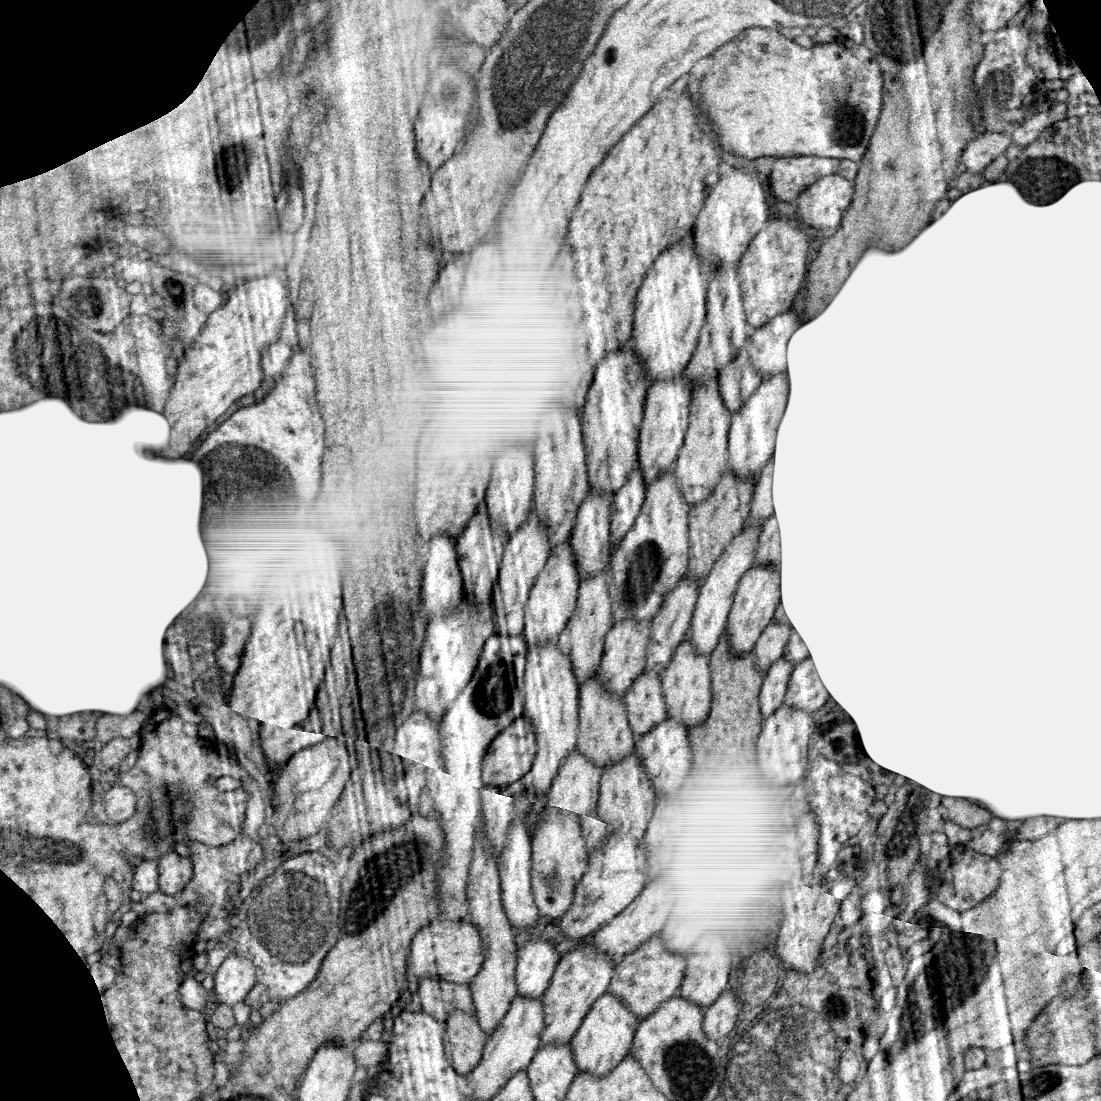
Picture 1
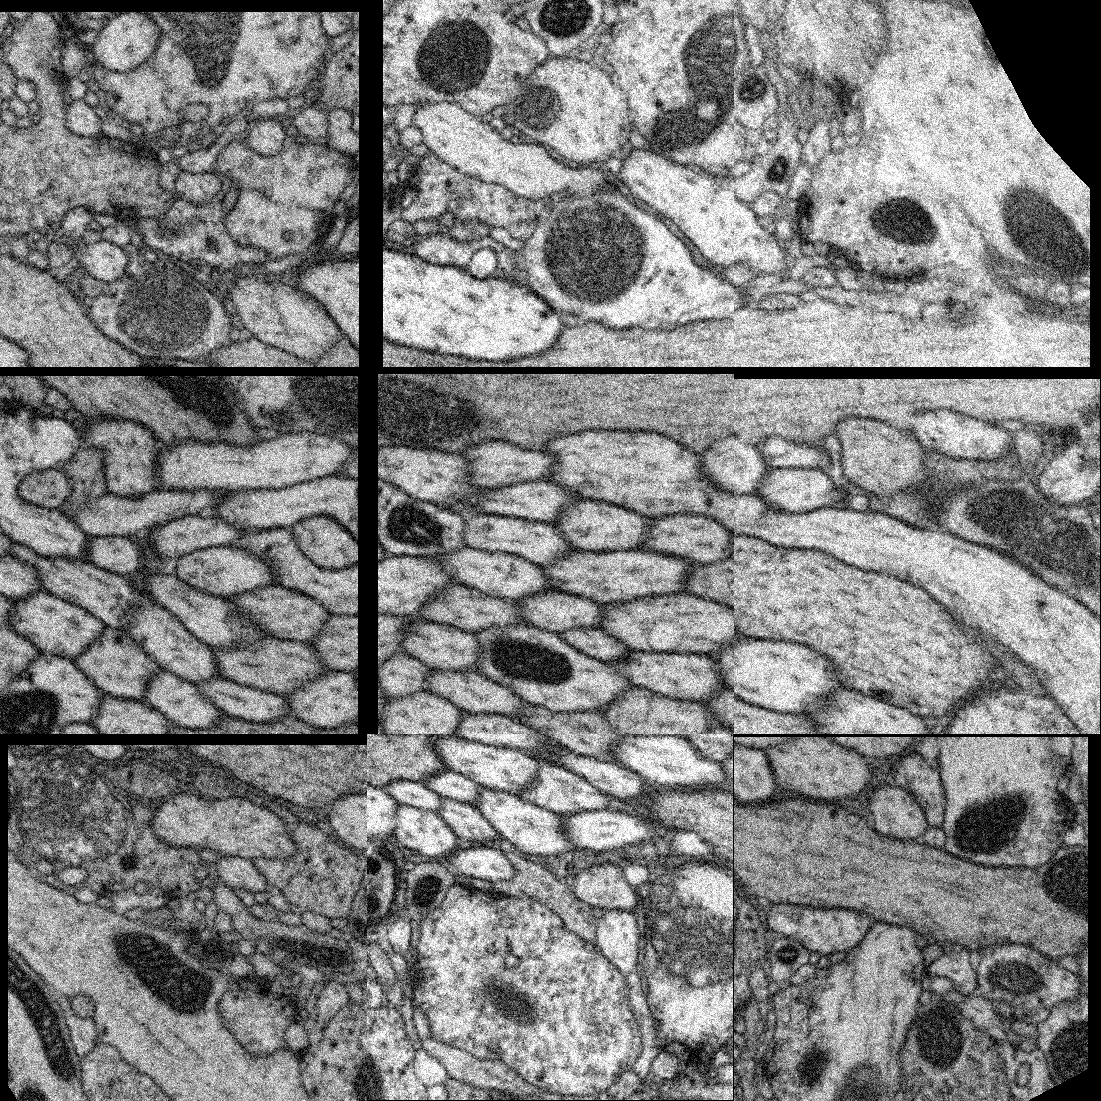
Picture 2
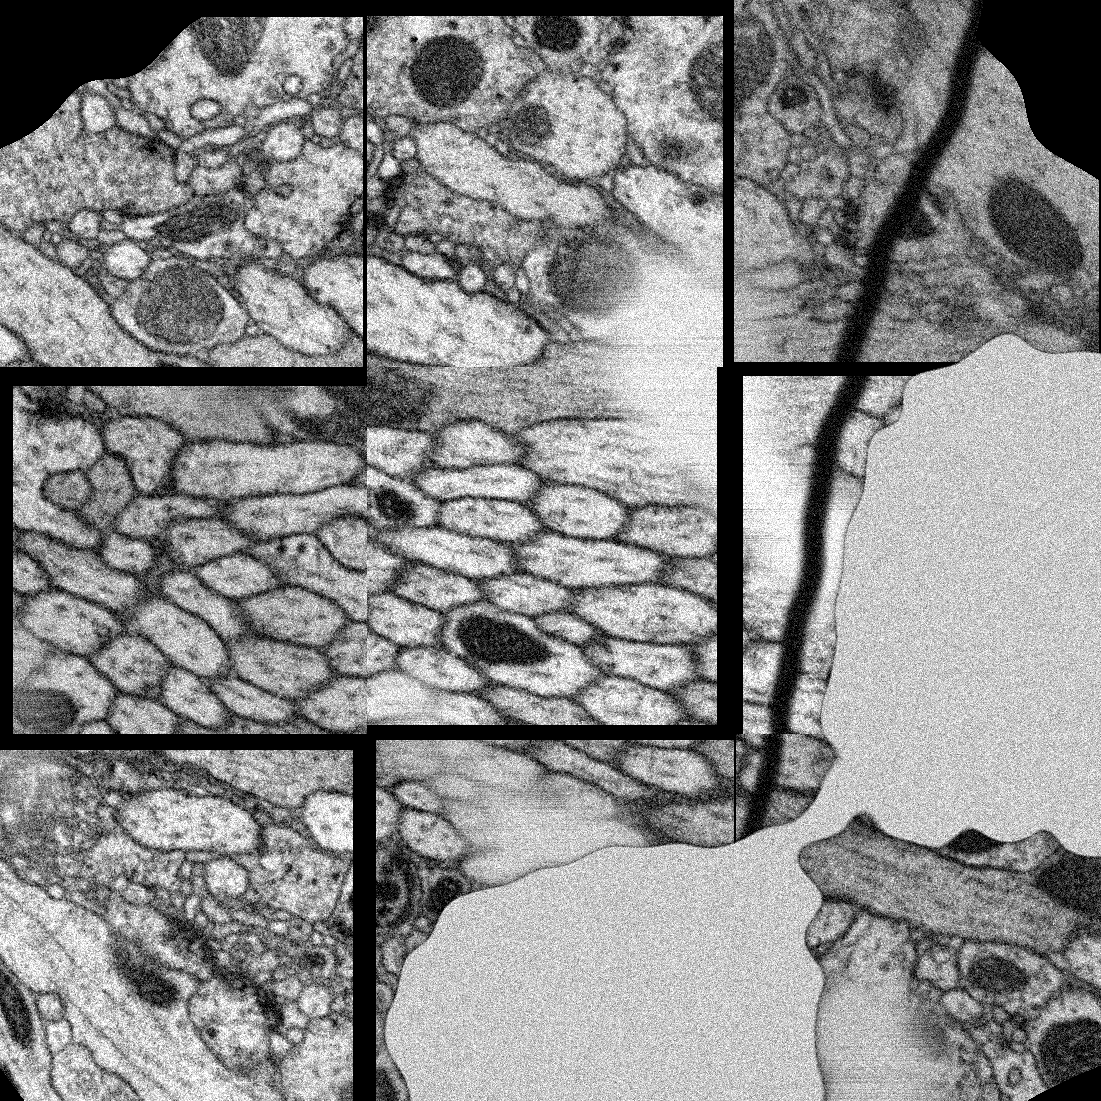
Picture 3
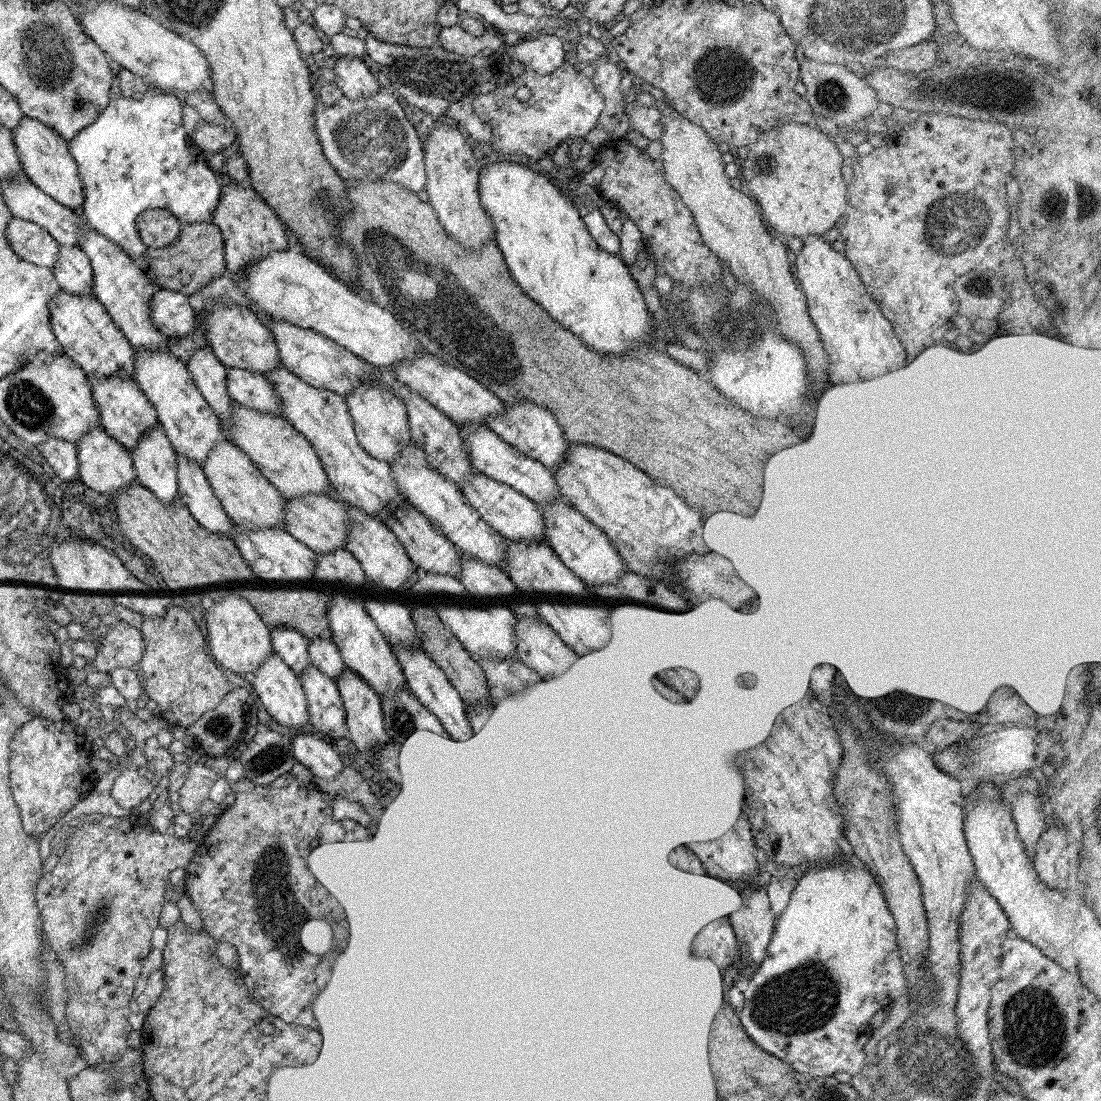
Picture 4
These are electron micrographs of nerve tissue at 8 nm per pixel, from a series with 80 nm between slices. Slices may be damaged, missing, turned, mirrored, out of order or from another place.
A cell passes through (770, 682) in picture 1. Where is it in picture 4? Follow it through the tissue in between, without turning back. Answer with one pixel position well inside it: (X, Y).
(294, 648)

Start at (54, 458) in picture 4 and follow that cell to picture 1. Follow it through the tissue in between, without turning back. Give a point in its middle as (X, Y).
(719, 1017)

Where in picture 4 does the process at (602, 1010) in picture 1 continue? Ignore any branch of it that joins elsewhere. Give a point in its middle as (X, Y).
(85, 330)

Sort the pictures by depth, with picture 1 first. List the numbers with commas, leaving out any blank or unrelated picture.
1, 2, 3, 4

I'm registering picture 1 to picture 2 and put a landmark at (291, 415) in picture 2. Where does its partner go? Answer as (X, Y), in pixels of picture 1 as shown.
(406, 794)

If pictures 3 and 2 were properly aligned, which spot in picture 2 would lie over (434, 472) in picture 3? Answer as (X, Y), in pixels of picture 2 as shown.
(451, 488)

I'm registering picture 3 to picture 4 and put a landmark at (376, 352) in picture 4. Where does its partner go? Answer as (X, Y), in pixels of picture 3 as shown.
(311, 480)

